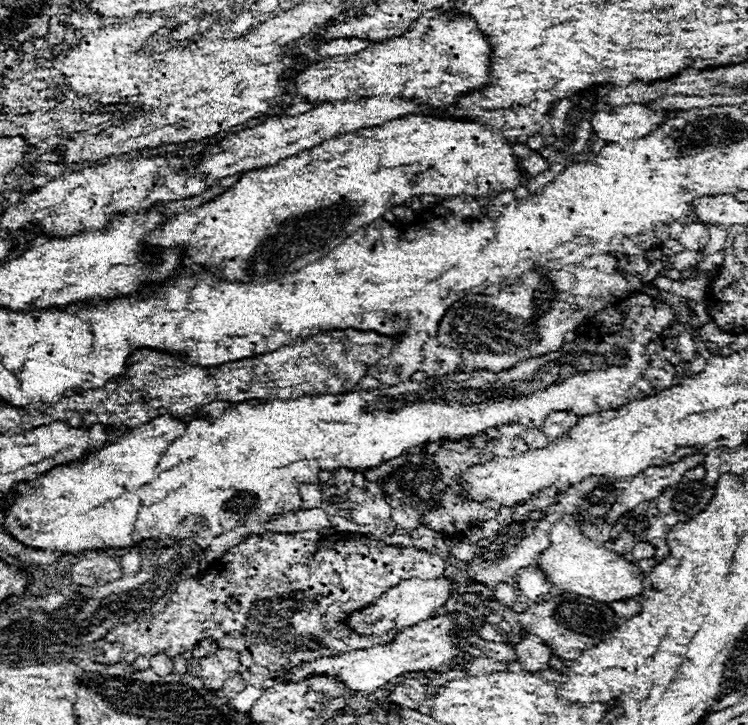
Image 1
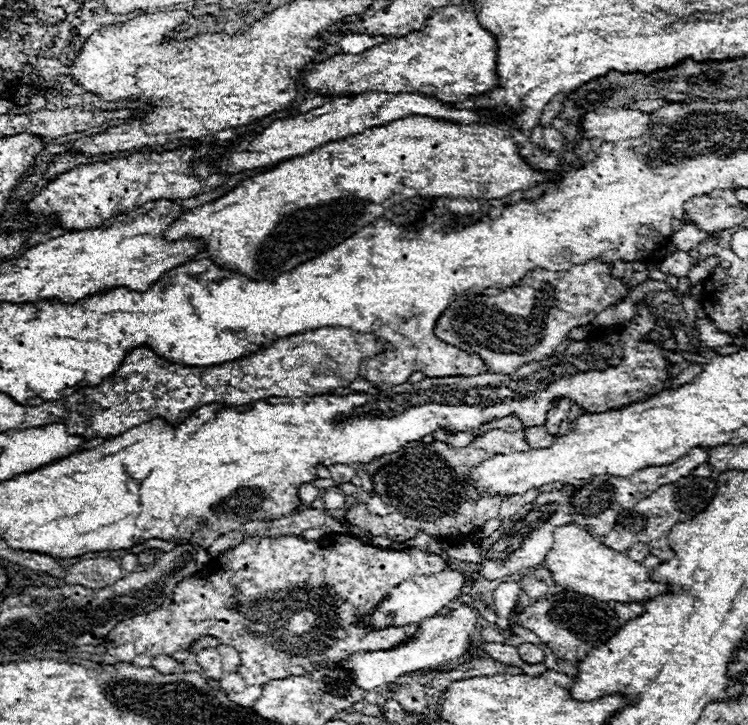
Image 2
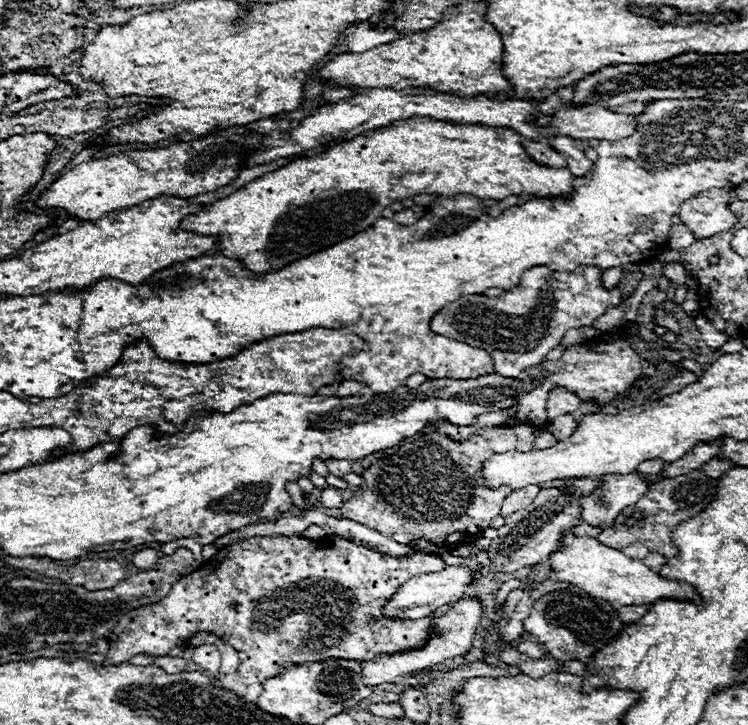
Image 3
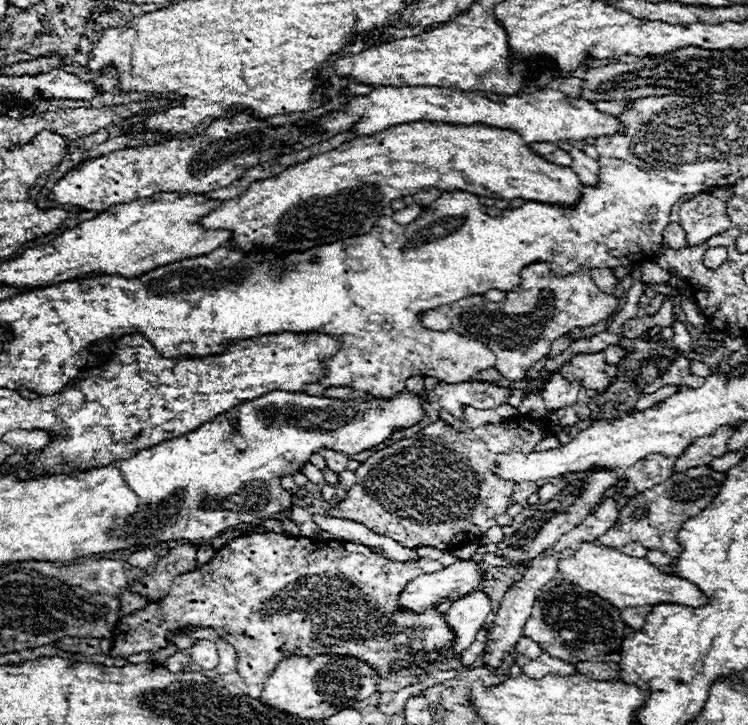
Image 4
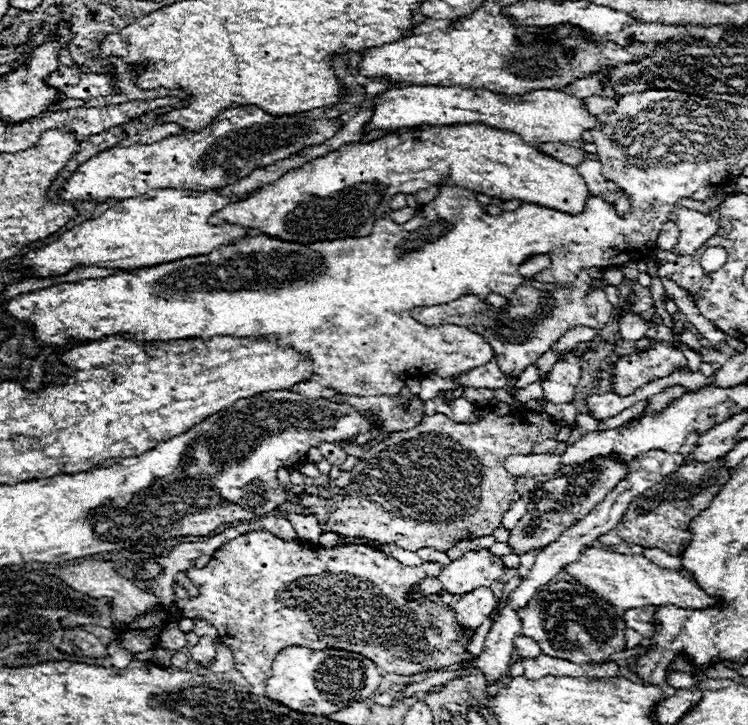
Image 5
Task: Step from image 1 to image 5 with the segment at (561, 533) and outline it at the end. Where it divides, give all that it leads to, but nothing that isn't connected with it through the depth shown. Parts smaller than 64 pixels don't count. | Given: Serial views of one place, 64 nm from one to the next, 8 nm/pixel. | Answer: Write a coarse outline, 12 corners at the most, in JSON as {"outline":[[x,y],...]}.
{"outline":[[590,546],[564,570],[622,610],[722,604],[678,570]]}

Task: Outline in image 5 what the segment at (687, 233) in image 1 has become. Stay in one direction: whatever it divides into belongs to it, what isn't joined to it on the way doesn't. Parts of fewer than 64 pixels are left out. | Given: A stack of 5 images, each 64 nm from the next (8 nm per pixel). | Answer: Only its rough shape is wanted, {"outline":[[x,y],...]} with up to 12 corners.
{"outline":[[672,220],[658,234],[656,248],[670,250],[680,230]]}

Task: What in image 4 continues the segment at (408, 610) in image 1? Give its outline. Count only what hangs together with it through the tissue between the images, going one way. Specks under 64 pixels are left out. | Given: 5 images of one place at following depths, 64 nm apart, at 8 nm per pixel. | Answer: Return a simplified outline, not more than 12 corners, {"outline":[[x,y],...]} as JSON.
{"outline":[[456,560],[408,582],[412,612],[462,598],[484,584],[482,562]]}

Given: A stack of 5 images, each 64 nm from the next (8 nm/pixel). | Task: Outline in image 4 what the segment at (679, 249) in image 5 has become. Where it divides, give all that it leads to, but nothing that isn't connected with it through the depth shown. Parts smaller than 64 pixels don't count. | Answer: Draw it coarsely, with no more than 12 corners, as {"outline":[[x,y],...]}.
{"outline":[[716,187],[680,206],[688,246],[728,230],[729,188]]}

